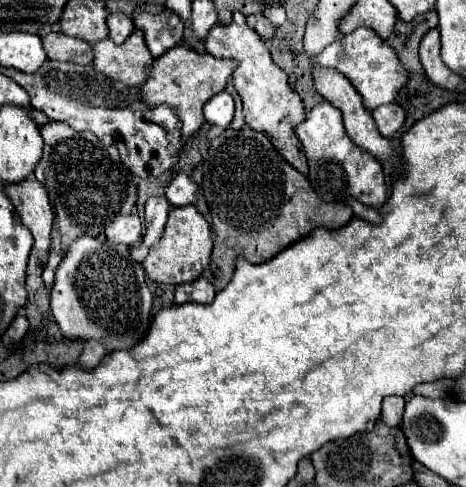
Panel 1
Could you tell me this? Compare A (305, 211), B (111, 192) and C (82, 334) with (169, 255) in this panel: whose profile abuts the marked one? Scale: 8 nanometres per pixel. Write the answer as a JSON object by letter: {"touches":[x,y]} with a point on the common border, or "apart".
{"A":{"touches":[212,248]},"B":"apart","C":{"touches":[144,270]}}

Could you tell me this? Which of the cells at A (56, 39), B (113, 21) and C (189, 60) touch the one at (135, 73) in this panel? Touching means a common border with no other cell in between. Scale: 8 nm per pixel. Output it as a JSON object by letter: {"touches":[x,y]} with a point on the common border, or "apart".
{"A":{"touches":[92,54]},"B":{"touches":[123,41]},"C":{"touches":[146,74]}}

